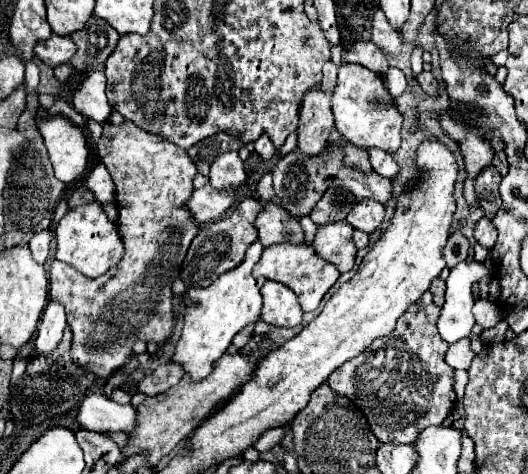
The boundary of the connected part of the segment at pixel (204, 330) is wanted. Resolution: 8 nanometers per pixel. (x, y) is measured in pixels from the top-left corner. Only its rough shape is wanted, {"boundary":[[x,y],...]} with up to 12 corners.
{"boundary":[[256,240],[238,268],[188,290],[170,362],[204,380],[260,318]]}

